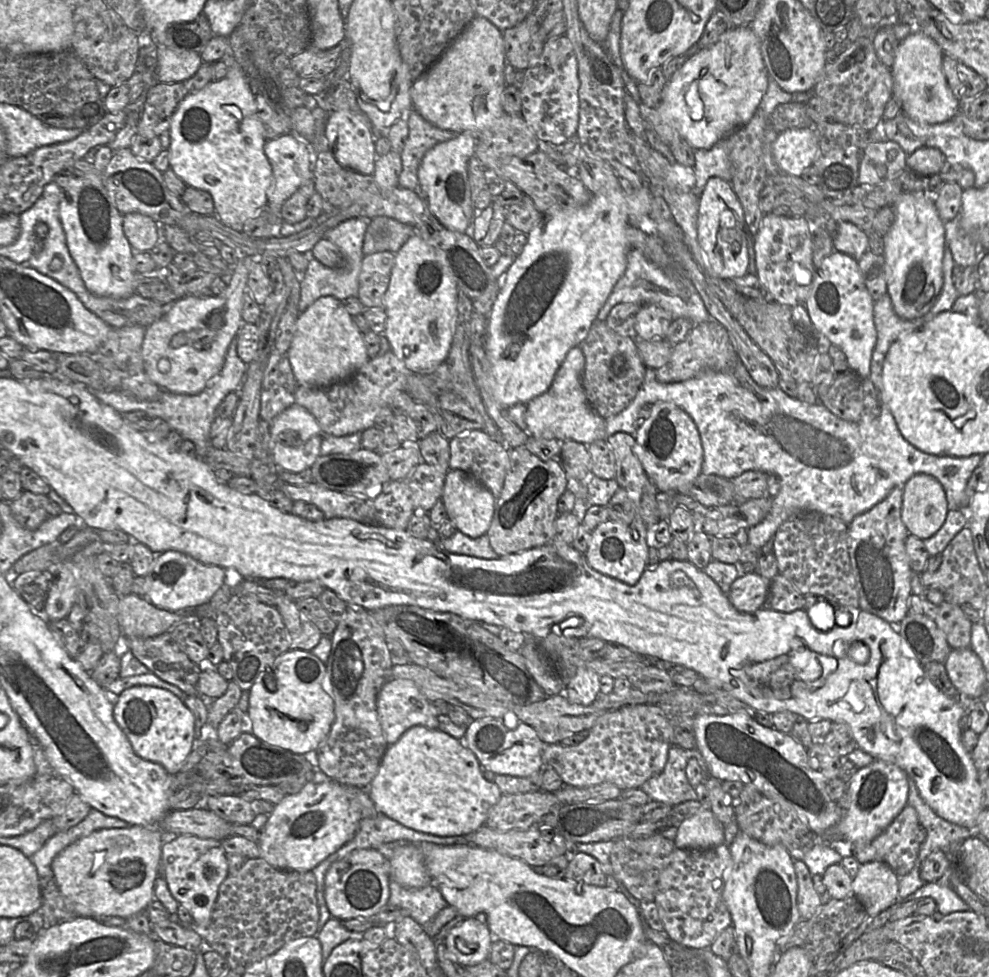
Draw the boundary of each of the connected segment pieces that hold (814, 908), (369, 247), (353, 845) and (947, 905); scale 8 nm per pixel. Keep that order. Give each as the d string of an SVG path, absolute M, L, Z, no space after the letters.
M803 860L794 861L797 878L797 906L802 919L809 920L819 911L821 895L814 889L812 874Z
M379 216L369 221L364 236L364 255L380 251L396 253L413 236L416 229L393 218Z
M378 812L374 817L367 817L362 819L359 823L359 828L354 834L354 836L348 842L346 842L343 846L341 846L337 851L329 855L326 859L324 859L315 868L312 869L312 873L316 880L316 897L317 897L317 904L319 908L318 932L323 928L323 926L328 921L328 919L332 917L324 897L325 875L329 867L334 862L343 859L354 850L378 849L380 846L387 843L391 843L391 842L410 842L410 843L430 842L430 843L439 844L439 845L470 844L466 840L464 835L441 837L437 835L427 834L427 833L406 827L380 812Z
M952 866L937 882L924 884L924 886L910 894L904 901L931 897L936 901L937 912L940 912L942 915L970 910L970 907L951 888L951 875L955 875Z

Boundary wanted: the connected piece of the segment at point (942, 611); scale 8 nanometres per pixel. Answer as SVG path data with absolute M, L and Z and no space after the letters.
M942 603L933 620L943 632L951 650L970 647L972 623L964 615L960 606Z

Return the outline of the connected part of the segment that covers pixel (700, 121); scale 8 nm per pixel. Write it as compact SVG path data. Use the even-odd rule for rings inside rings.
M750 26L732 27L727 32L725 32L715 44L710 47L700 49L694 55L689 57L684 62L682 67L677 70L669 80L667 80L666 85L662 91L660 103L655 108L642 107L641 113L646 120L647 126L650 125L665 144L668 144L673 135L680 135L680 137L683 138L693 149L710 149L717 142L727 138L732 132L744 126L751 120L767 91L768 81L769 74L761 54L760 43L755 33L752 31Z

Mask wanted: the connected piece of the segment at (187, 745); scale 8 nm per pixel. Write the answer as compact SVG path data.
M130 687L119 694L114 719L140 758L160 764L171 775L181 771L195 739L195 717L177 696L158 687Z

